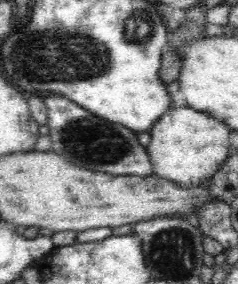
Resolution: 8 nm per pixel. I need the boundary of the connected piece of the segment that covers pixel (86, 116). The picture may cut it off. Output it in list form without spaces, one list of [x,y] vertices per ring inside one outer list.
[[[59,94],[44,98],[48,112],[48,126],[53,148],[65,160],[81,168],[113,176],[151,176],[154,174],[146,148],[137,140],[137,134],[123,125],[109,122],[104,118],[80,107],[79,104]]]

